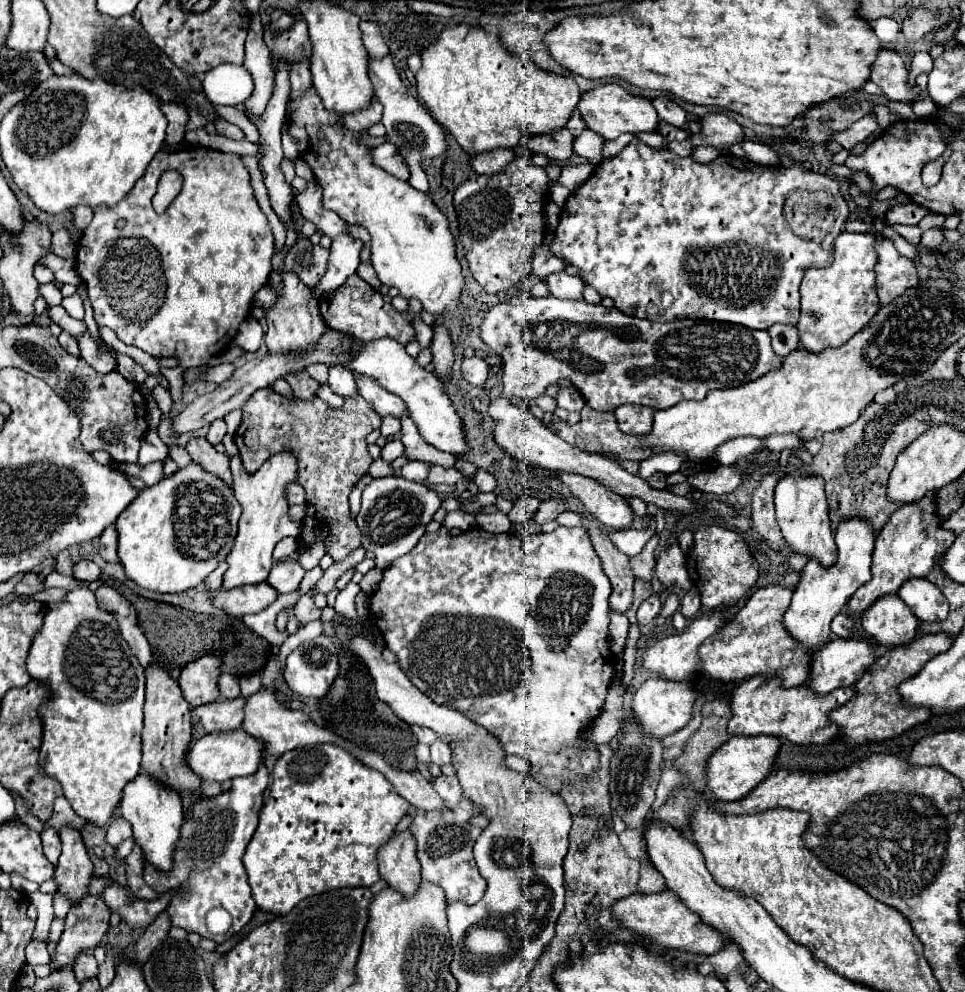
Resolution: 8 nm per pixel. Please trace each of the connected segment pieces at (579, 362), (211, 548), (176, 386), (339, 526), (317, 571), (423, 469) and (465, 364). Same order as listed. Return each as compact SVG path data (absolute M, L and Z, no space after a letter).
M522 294L522 296L514 296L506 302L500 302L498 306L494 306L484 322L482 322L482 340L484 344L502 358L502 382L504 382L504 396L506 398L520 398L520 400L532 400L532 398L540 398L546 394L550 384L572 384L580 390L580 394L584 396L586 404L590 404L594 410L598 412L614 412L618 406L622 404L642 404L642 406L650 406L654 410L662 410L662 408L672 408L682 400L704 400L706 392L712 388L736 388L742 384L748 384L752 380L762 378L768 372L774 372L778 368L782 368L782 360L778 358L778 354L774 354L772 350L772 342L770 342L770 334L768 330L750 330L746 326L738 326L738 324L730 324L730 322L714 322L714 320L674 320L674 322L652 322L652 320L642 320L636 316L628 316L622 314L618 308L606 308L602 304L586 304L584 300L574 302L574 300L560 300L554 296L546 296L546 298L534 298L530 294Z
M192 462L156 486L144 488L118 516L120 564L126 576L146 590L184 592L196 588L232 550L240 512L234 492Z
M180 366L175 368L160 368L160 373L169 382L169 391L174 402L182 399L182 389L184 386L183 375L186 370Z
M272 388L256 390L256 394L252 394L250 400L244 404L242 412L244 412L242 414L242 424L234 434L234 442L236 442L236 446L240 450L240 458L242 458L242 464L244 464L248 474L254 474L270 456L274 456L278 452L290 452L298 460L296 482L306 490L306 512L312 512L312 514L308 514L304 518L304 522L302 522L298 550L294 554L290 554L288 558L284 558L284 562L298 560L300 554L304 550L312 548L316 542L322 542L326 546L326 554L330 554L336 562L340 562L350 552L360 548L362 538L360 538L360 530L358 530L354 518L350 516L348 496L350 496L350 490L354 488L354 484L368 474L370 464L374 462L372 456L368 454L366 434L370 434L374 428L378 428L380 416L374 414L374 410L362 398L346 400L342 408L332 410L320 398L314 398L310 402L300 400L300 398L286 400L284 396L280 396Z
M320 566L308 570L306 576L304 576L304 580L300 582L300 592L304 594L304 592L308 592L310 588L314 588L314 584L320 580L320 576L322 576L322 568L320 568Z
M410 462L402 468L402 476L406 480L414 480L414 482L424 482L426 474L430 472L430 462Z
M464 358L462 360L462 378L470 384L470 386L484 386L486 378L488 378L488 364L482 358Z

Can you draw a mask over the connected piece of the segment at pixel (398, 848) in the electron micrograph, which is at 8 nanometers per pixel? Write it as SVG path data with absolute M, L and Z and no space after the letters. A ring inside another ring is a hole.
M410 832L394 834L378 852L380 878L398 890L404 898L412 898L420 886L420 862L416 860L416 842Z

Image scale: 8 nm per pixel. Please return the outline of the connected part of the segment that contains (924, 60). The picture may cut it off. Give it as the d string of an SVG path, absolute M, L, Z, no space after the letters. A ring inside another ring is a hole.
M926 50L916 52L916 54L914 54L914 58L912 58L912 64L910 64L908 85L916 92L920 91L921 89L919 86L914 85L916 76L918 76L920 72L930 72L930 70L932 70L932 58L930 58L930 54L928 54Z

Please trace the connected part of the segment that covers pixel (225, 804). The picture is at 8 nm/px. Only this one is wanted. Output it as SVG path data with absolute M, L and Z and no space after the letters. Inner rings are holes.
M260 762L258 770L252 776L232 780L230 792L224 796L198 800L192 804L192 816L184 818L178 848L174 854L174 870L170 874L158 872L152 866L144 866L144 880L156 892L166 892L174 888L184 888L182 896L176 896L166 908L172 926L182 926L188 932L198 932L202 938L210 938L214 942L226 942L232 934L240 932L256 910L256 902L252 898L252 890L248 884L248 876L242 864L242 856L246 852L248 842L252 840L258 814L262 808L264 790L268 788L268 768ZM206 802L210 802L206 812ZM222 906L232 914L232 926L226 934L212 934L206 928L206 912L210 908Z

